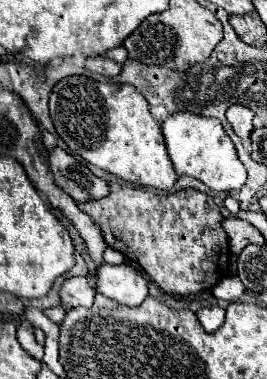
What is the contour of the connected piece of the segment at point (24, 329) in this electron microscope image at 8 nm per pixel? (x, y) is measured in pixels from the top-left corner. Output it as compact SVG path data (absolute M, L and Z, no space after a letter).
M24 321L17 327L17 338L21 346L32 357L42 360L44 348L36 342L33 334L33 325L29 321Z

